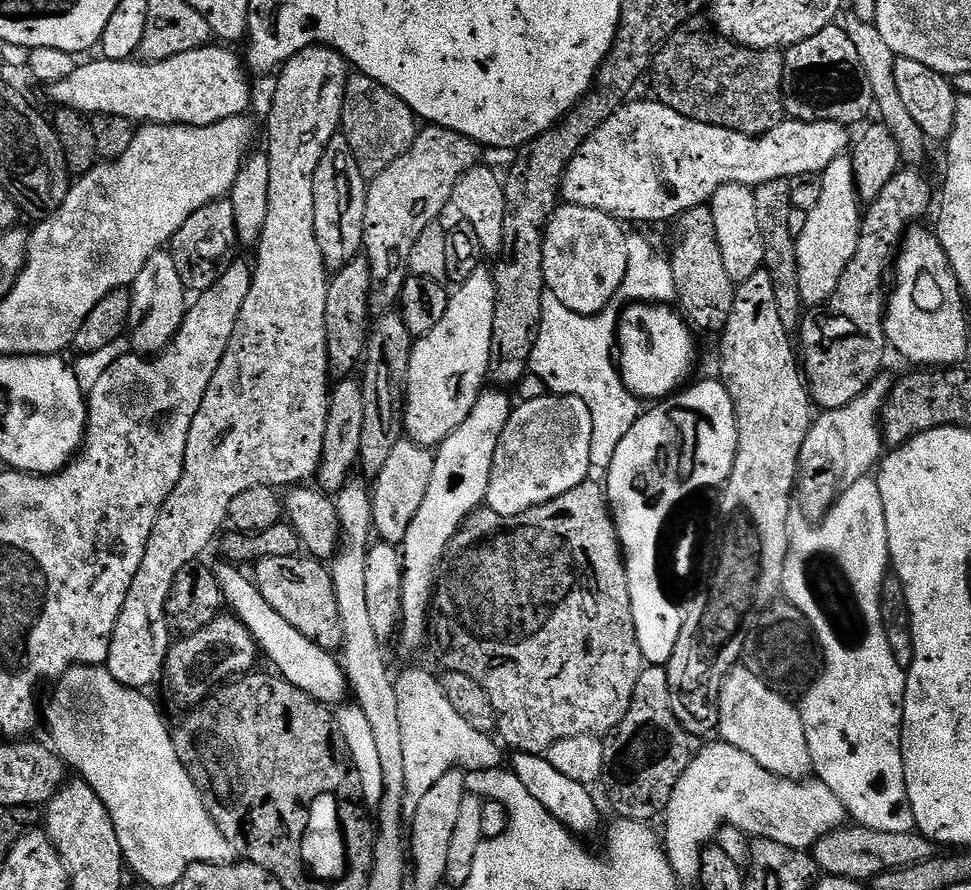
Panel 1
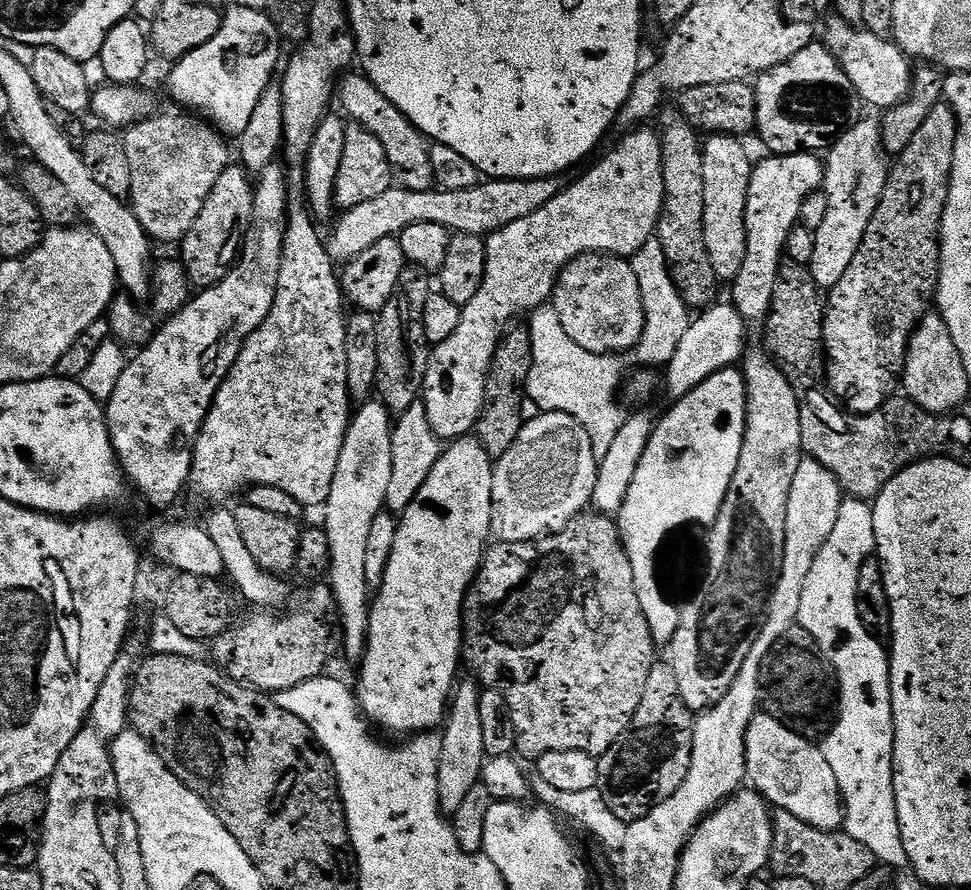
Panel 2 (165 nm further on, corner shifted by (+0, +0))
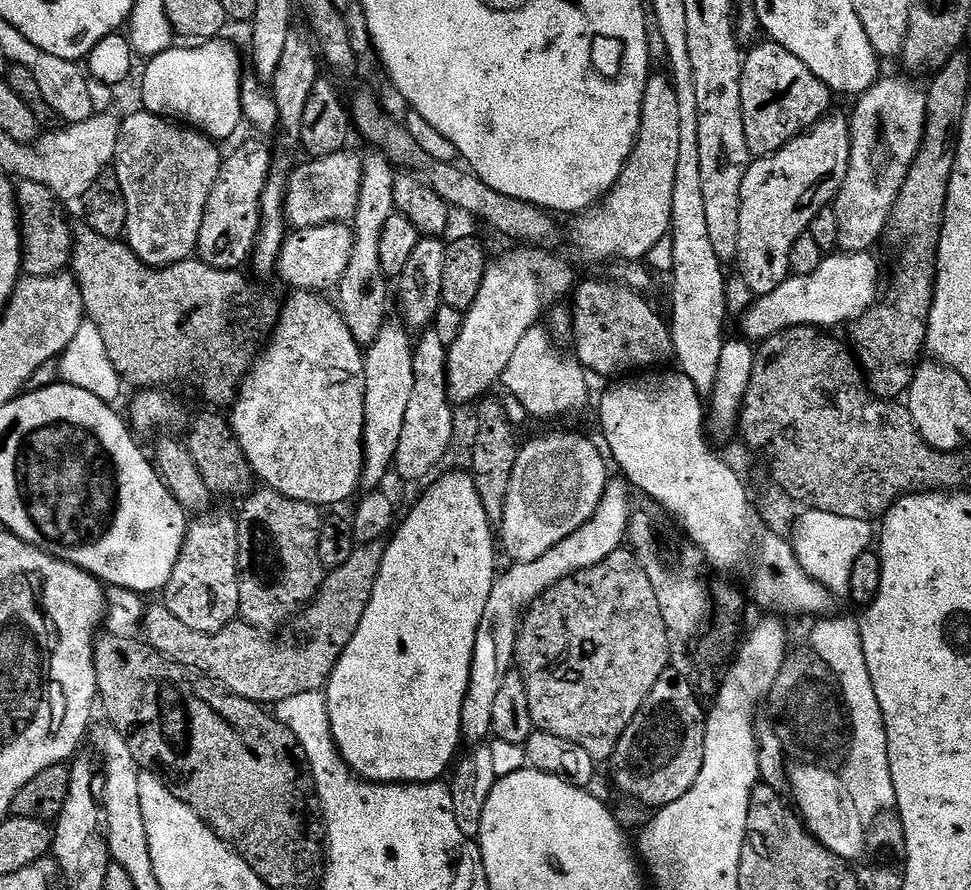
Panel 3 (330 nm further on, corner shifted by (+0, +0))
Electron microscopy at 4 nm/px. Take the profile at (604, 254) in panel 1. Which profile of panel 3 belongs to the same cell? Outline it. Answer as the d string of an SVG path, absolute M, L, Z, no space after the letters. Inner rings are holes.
M598 280L590 284L581 283L571 297L570 311L572 313L571 339L576 339L575 359L589 373L597 372L600 376L609 378L624 378L629 374L640 374L645 370L656 370L667 360L673 359L672 355L672 330L671 327L644 301L644 298L631 288L625 288L619 283L602 284Z

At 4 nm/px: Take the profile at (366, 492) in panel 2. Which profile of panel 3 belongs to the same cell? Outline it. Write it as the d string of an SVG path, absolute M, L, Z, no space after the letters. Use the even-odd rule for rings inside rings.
M389 322L378 334L378 338L367 349L364 358L366 374L366 422L364 423L364 479L363 487L376 490L393 471L398 450L398 438L402 438L402 422L406 422L406 405L410 402L410 394L414 390L414 340L411 340L409 329L403 323Z

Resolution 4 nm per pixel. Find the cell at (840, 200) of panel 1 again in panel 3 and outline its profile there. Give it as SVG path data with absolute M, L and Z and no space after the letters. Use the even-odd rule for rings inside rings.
M881 78L877 80L876 85L869 92L864 92L855 101L856 109L850 112L850 123L852 125L852 145L850 146L850 162L848 163L848 173L844 179L844 184L840 187L840 192L836 195L834 201L834 211L838 218L838 242L839 251L844 254L853 254L855 252L866 252L875 249L875 244L879 242L880 236L885 235L888 227L888 220L892 216L892 207L902 190L902 184L906 182L906 176L910 174L910 168L922 146L922 138L926 130L926 102L928 93L923 87L919 88L912 80L887 80Z

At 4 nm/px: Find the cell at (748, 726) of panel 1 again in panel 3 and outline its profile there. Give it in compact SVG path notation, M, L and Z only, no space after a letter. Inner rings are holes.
M793 763L786 772L786 784L792 787L792 800L795 811L805 829L810 833L813 840L817 840L828 852L832 852L837 858L845 862L859 861L864 856L864 834L866 831L865 821L858 818L851 804L844 795L844 785L841 777L835 771L827 768L818 768L814 764Z

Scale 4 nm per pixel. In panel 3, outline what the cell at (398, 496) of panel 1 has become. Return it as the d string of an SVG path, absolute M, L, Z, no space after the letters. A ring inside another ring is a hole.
M435 330L425 331L421 336L424 337L418 340L412 354L414 390L410 394L410 402L406 405L406 422L402 422L402 438L398 438L394 472L404 480L427 481L433 475L431 472L443 462L444 455L452 444L456 420L452 417L454 405L448 399L449 345L438 338Z

